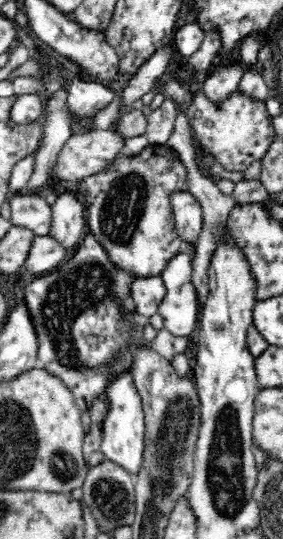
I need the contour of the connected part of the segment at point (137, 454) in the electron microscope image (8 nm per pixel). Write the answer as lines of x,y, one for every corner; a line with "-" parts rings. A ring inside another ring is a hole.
120,373
114,376
106,388
106,401
108,401
108,412
102,422
101,442
99,451
106,459
127,468
134,476
140,470
144,455
144,432
145,416
141,396
136,390
131,373

